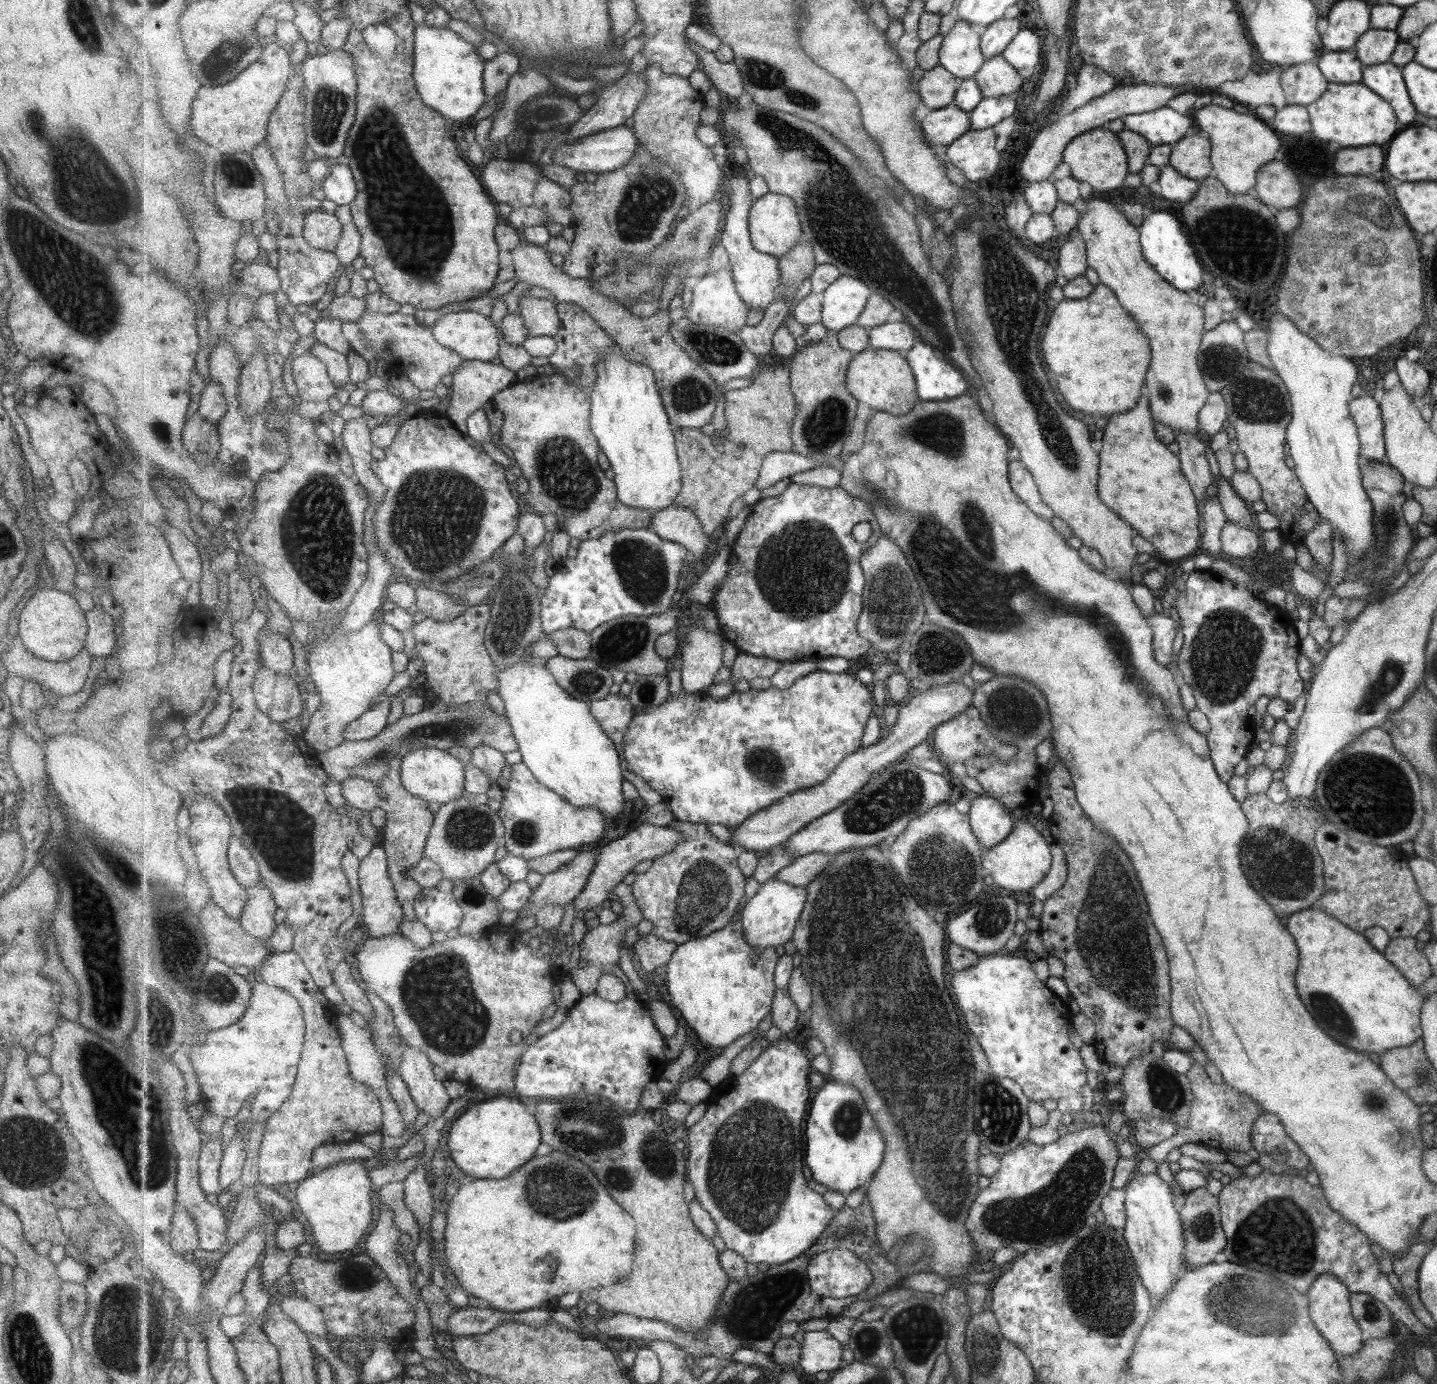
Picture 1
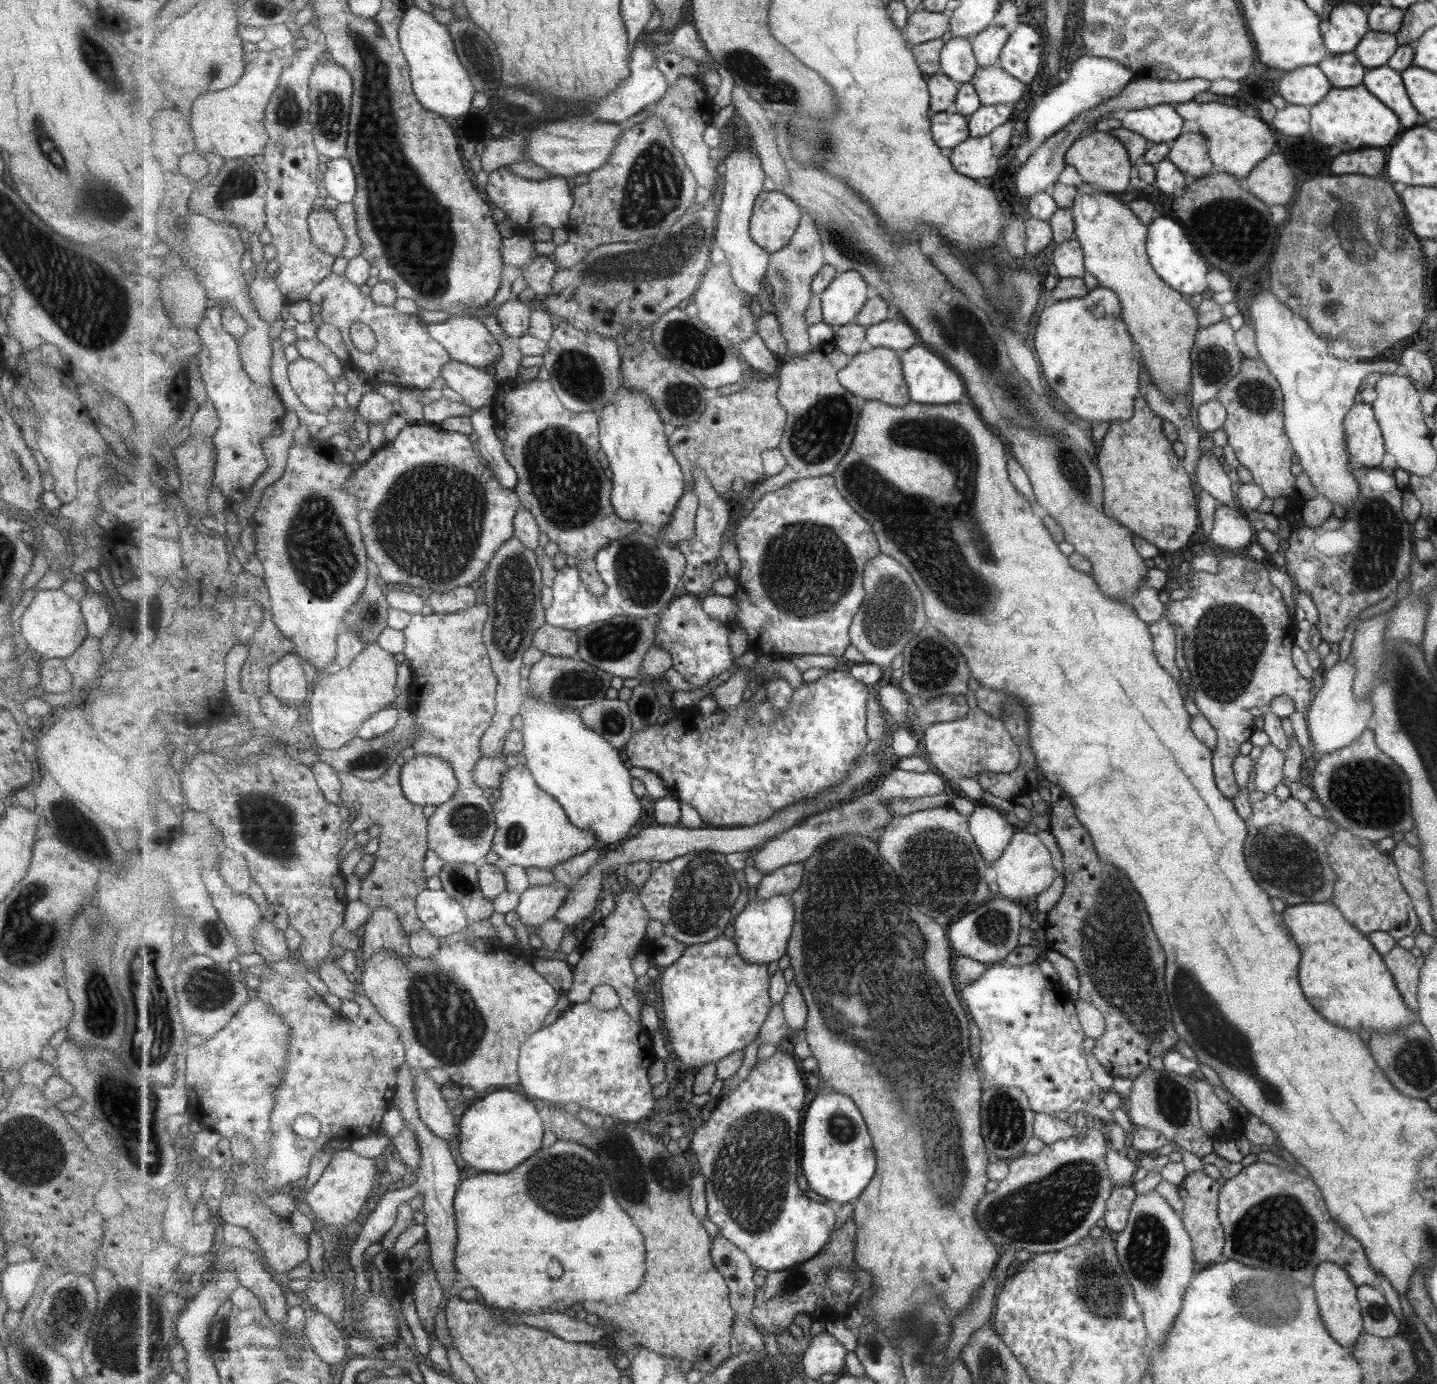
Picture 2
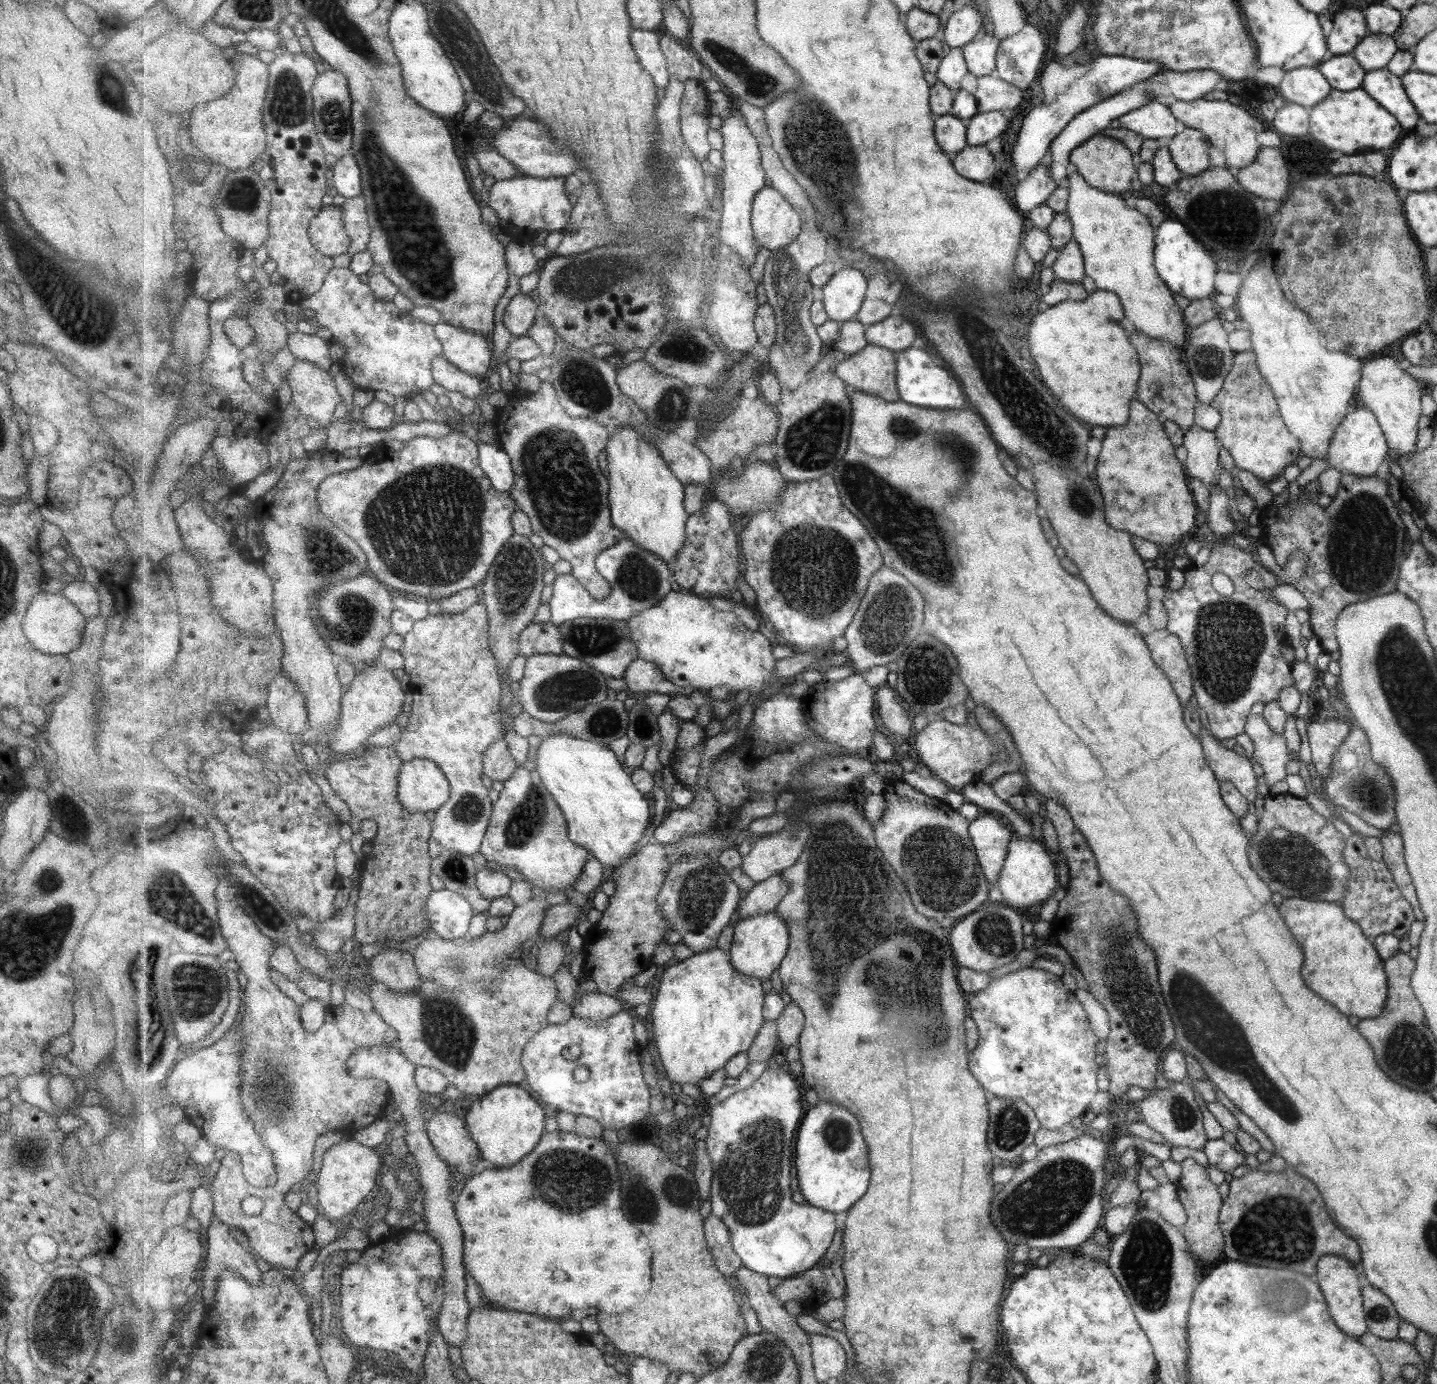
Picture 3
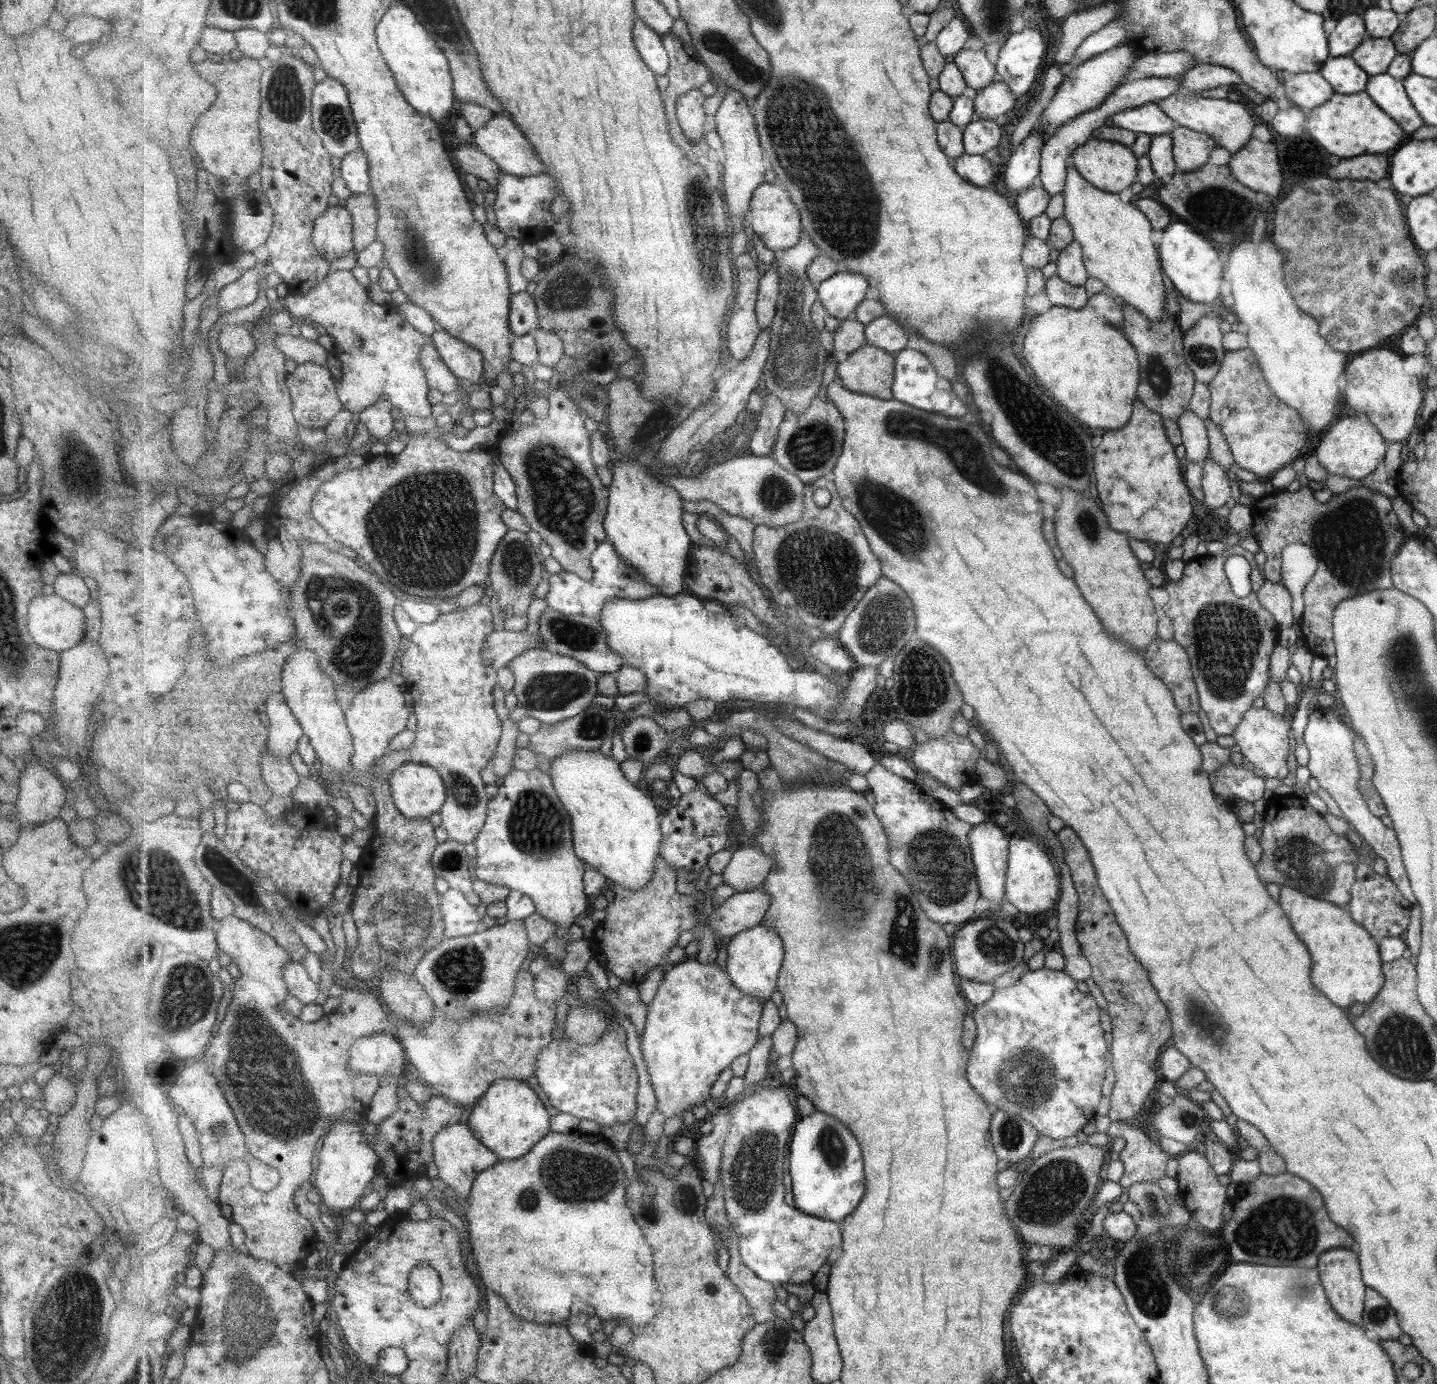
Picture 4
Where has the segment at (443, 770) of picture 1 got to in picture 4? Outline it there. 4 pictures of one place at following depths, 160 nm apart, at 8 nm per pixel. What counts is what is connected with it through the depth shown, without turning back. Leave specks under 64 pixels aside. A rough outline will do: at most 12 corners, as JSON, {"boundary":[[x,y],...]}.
{"boundary":[[406,762],[389,778],[411,820],[441,812],[448,790],[438,769]]}

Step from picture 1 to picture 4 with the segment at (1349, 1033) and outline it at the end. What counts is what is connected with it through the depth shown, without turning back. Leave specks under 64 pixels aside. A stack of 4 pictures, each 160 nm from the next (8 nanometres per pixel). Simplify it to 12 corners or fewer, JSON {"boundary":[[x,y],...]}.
{"boundary":[[1289,886],[1279,904],[1344,1010],[1385,979],[1378,941],[1345,907]]}

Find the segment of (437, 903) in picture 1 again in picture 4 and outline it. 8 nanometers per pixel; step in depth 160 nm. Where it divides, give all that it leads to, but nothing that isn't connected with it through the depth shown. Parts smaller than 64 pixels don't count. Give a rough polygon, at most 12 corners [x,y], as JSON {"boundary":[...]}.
{"boundary":[[463,892],[442,898],[448,939],[482,930],[482,918]]}

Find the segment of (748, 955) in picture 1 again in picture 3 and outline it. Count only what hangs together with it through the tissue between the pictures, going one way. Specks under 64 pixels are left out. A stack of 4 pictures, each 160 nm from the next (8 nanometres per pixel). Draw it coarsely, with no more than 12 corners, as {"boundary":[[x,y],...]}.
{"boundary":[[729,950],[664,971],[650,1016],[669,1081],[748,1052],[763,982]]}

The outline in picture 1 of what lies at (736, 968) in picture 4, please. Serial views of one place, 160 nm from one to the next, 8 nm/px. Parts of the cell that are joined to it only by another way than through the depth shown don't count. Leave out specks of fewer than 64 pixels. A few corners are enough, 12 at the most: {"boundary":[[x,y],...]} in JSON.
{"boundary":[[779,879],[760,886],[740,911],[753,946],[794,937],[807,888]]}

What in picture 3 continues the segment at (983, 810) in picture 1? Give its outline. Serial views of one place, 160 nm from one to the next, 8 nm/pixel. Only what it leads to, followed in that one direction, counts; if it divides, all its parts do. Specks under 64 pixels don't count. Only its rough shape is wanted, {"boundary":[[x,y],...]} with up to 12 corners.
{"boundary":[[980,813],[971,844],[991,885],[1001,875],[1009,830]]}

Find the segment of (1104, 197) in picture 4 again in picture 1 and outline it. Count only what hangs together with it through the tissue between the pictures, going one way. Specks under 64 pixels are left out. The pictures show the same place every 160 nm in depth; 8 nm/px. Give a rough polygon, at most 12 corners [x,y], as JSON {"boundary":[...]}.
{"boundary":[[1084,199],[1086,265],[1149,340],[1151,417],[1198,436],[1202,304],[1142,255],[1138,227]]}

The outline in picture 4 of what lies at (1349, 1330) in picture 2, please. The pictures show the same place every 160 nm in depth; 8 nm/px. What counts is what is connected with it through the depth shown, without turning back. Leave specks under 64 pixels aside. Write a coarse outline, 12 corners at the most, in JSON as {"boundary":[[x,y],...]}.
{"boundary":[[1325,1251],[1318,1275],[1331,1308],[1360,1326],[1356,1254]]}

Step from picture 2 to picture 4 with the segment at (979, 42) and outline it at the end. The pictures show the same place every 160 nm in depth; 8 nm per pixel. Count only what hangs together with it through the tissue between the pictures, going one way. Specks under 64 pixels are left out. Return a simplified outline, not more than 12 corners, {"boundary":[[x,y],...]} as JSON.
{"boundary":[[983,47],[953,56],[967,88],[976,93],[993,82],[994,65]]}

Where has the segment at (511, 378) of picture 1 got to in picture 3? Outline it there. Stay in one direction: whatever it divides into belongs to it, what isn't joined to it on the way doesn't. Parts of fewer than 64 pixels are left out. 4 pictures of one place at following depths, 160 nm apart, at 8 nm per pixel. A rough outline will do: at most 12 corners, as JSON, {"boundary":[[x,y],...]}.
{"boundary":[[444,354],[434,358],[435,383],[479,400],[481,382]]}

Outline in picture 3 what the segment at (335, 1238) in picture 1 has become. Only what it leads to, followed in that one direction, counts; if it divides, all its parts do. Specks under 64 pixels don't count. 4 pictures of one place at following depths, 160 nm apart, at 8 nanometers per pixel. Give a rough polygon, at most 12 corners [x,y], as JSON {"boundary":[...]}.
{"boundary":[[353,1137],[325,1151],[322,1215],[335,1221],[377,1186],[377,1151]]}

